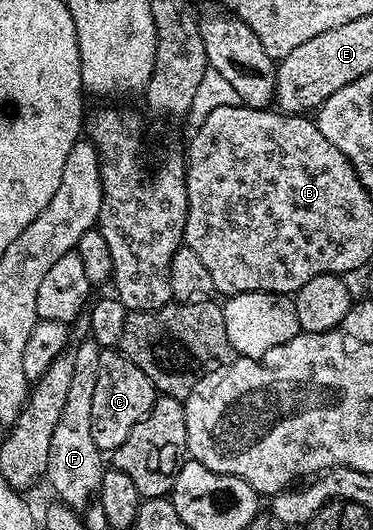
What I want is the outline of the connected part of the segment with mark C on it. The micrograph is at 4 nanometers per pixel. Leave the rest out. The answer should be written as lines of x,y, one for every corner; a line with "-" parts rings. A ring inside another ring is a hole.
102,348
99,362
95,394
91,398
91,438
95,438
95,446
99,446
102,454
111,454
127,442
127,434
135,430
135,422
149,413
159,393
151,378
147,378
147,374
117,348

